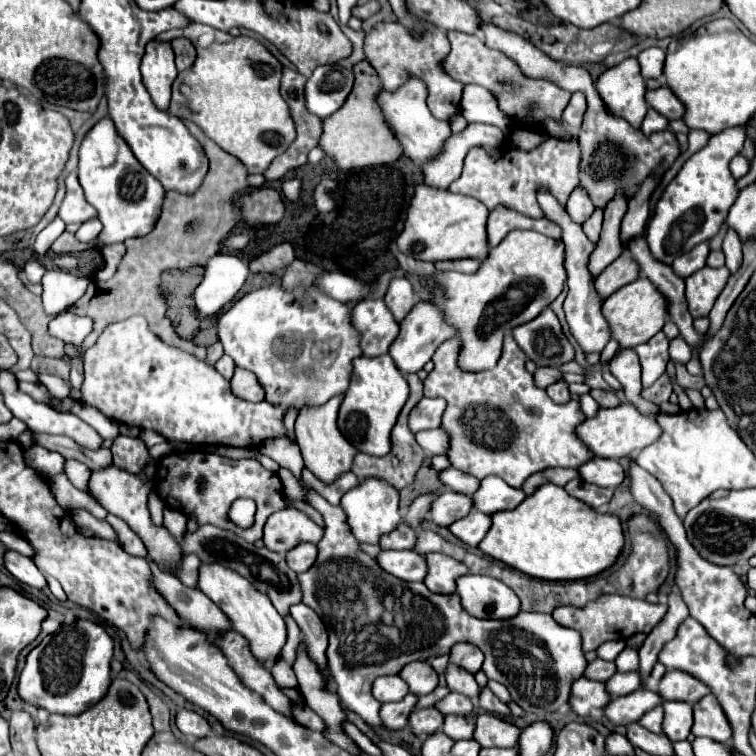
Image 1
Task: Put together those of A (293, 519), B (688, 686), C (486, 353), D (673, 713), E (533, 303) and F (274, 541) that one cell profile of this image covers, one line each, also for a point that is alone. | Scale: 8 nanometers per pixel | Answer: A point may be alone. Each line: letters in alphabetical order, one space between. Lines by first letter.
A F
B
C E
D

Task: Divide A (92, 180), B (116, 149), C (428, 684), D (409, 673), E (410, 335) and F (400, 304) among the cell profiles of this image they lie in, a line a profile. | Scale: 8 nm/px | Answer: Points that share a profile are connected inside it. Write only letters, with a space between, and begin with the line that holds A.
A B
C D
E
F

